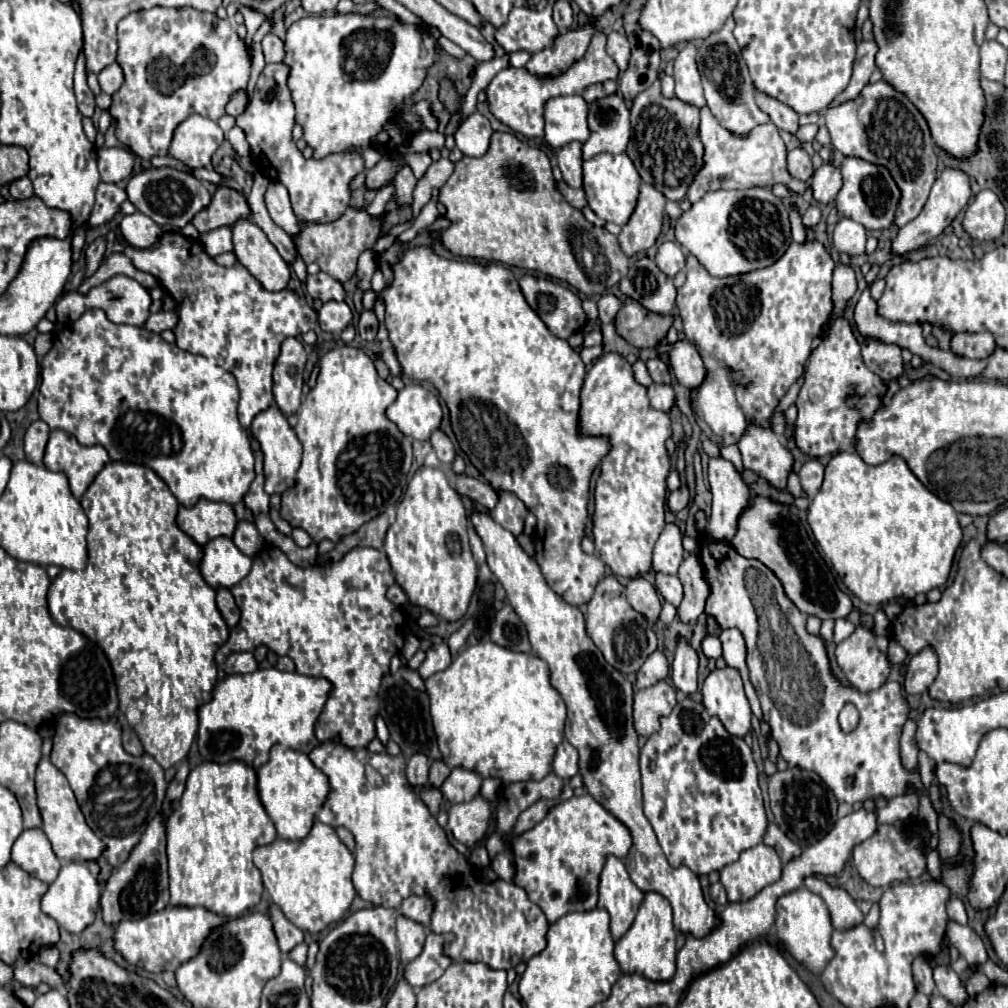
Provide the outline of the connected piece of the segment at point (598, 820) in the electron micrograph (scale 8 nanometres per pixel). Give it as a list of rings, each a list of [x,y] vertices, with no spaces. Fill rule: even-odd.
[[[590,794],[572,796],[570,800],[564,800],[552,806],[552,810],[542,822],[538,822],[532,830],[512,840],[514,866],[516,866],[516,874],[512,882],[516,882],[516,886],[526,890],[528,900],[536,902],[536,906],[544,910],[546,920],[552,924],[568,912],[594,910],[598,902],[598,880],[600,880],[600,872],[604,868],[606,856],[614,854],[616,858],[624,858],[630,846],[632,846],[632,836],[618,818],[614,818],[606,808],[602,808]]]

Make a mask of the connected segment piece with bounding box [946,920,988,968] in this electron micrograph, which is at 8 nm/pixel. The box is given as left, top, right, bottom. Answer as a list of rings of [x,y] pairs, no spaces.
[[[948,920],[946,924],[946,940],[958,948],[958,952],[966,958],[966,962],[974,968],[976,964],[986,962],[986,948],[980,940],[980,936],[970,926],[960,926],[954,920]]]

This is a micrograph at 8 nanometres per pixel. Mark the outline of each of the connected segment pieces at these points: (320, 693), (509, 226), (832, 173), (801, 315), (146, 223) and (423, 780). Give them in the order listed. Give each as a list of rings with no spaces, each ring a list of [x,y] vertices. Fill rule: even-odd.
[[[276,668],[226,676],[214,686],[210,700],[198,708],[198,752],[202,760],[218,764],[242,760],[244,764],[256,770],[264,762],[268,762],[270,748],[274,744],[282,744],[308,754],[314,746],[318,746],[318,740],[314,736],[314,722],[320,716],[330,690],[332,684],[324,678],[310,678],[298,672],[280,672]]]
[[[494,132],[484,156],[464,156],[460,162],[456,162],[452,176],[440,188],[438,200],[446,206],[444,218],[450,220],[448,230],[438,232],[438,240],[454,256],[480,258],[488,262],[538,270],[546,276],[568,282],[584,294],[604,294],[622,280],[622,272],[628,272],[628,256],[620,250],[616,236],[606,228],[596,228],[584,218],[582,210],[572,208],[556,188],[548,156],[540,148],[524,144],[514,134]],[[572,228],[576,228],[576,254],[570,242]]]
[[[824,162],[812,176],[812,190],[814,190],[814,198],[818,202],[828,204],[830,200],[836,198],[838,190],[842,188],[842,174],[840,168]]]
[[[808,240],[804,244],[792,242],[786,254],[772,266],[748,272],[738,278],[728,276],[722,280],[710,276],[696,256],[690,252],[686,254],[686,282],[682,288],[678,288],[676,298],[676,306],[684,320],[686,340],[696,346],[708,376],[714,378],[716,384],[726,388],[728,382],[734,382],[736,376],[744,376],[744,392],[692,392],[694,418],[704,436],[716,446],[736,444],[748,422],[760,422],[760,426],[768,428],[772,426],[770,416],[776,412],[778,402],[788,392],[788,388],[802,376],[804,362],[810,356],[812,340],[832,312],[832,272],[834,260],[816,240]],[[724,288],[730,292],[730,296],[724,294]],[[750,384],[758,384],[758,390],[746,390]]]
[[[140,212],[124,216],[120,222],[120,230],[128,244],[134,248],[150,248],[158,242],[160,234],[164,234],[164,230],[156,222],[152,222],[152,218]]]
[[[414,754],[408,758],[408,768],[406,768],[406,778],[412,786],[424,786],[428,784],[428,768],[430,760],[424,754]]]

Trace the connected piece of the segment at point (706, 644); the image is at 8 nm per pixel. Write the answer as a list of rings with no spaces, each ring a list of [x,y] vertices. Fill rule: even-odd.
[[[706,636],[702,640],[702,652],[706,658],[720,658],[722,656],[722,650],[720,650],[720,640],[716,636]]]

